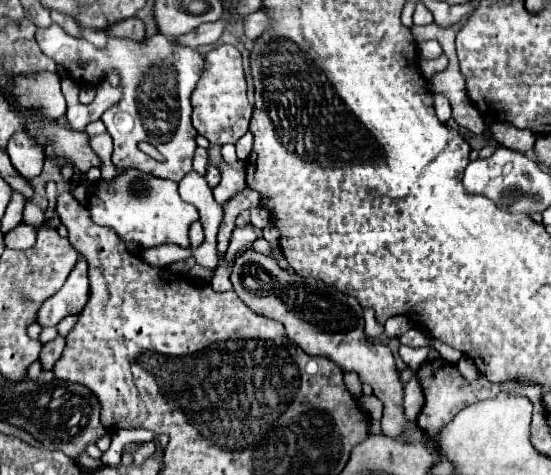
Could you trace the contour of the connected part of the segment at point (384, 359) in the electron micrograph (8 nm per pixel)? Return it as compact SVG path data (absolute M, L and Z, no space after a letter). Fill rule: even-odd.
M250 245L248 251L244 255L240 255L234 263L232 269L232 285L236 295L258 315L268 317L268 319L276 319L280 323L284 323L288 339L294 341L296 345L300 345L304 349L304 353L316 357L316 355L324 355L328 359L332 359L336 365L340 365L346 371L356 371L360 375L362 383L372 385L374 395L384 403L384 415L382 415L382 433L388 437L396 437L402 439L404 429L412 423L410 419L406 419L404 411L402 411L402 393L404 387L398 379L398 371L394 365L394 357L390 347L374 347L374 343L370 343L364 335L364 317L362 317L362 307L360 303L350 297L350 295L342 295L340 291L322 285L322 281L318 279L304 279L292 271L284 271L278 267L278 263L272 257L260 255L256 253Z

